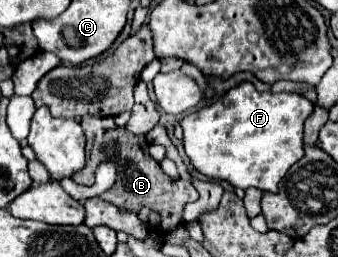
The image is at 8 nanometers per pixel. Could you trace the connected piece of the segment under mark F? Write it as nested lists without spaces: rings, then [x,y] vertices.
[[[251,83],[229,89],[221,103],[201,107],[179,121],[191,165],[209,179],[227,181],[241,189],[257,187],[275,193],[289,167],[305,155],[303,121],[311,115],[313,103],[297,93],[259,93]]]

